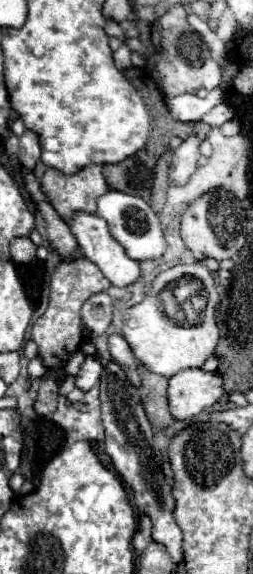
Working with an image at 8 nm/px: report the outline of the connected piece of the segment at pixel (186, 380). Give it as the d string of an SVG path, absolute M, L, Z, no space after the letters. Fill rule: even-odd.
M183 370L169 378L169 410L177 420L191 420L213 406L223 394L223 380L217 372Z

